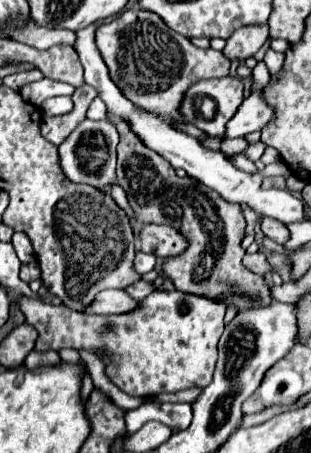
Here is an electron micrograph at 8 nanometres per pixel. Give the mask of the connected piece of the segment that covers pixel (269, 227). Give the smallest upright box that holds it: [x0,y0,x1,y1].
[261,217,289,245]

